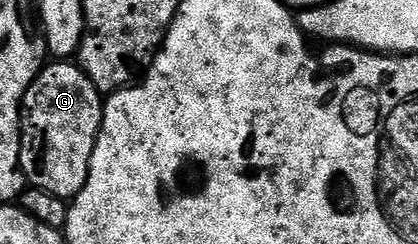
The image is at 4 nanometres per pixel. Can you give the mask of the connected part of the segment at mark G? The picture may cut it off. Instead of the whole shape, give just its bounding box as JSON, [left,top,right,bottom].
[21,61,105,201]

